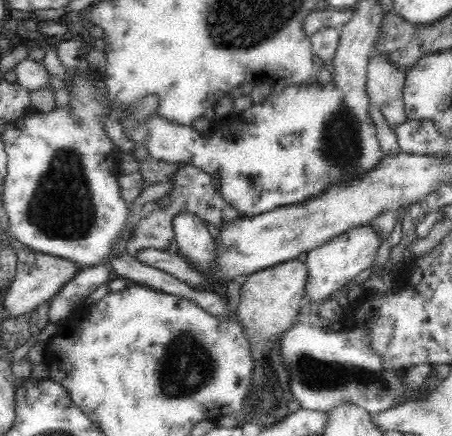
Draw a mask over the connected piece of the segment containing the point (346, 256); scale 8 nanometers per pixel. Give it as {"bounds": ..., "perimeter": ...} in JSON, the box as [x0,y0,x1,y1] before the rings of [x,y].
{"bounds":[305,224,382,311],"perimeter":[[[375,224],[363,228],[352,228],[341,236],[335,237],[328,243],[314,248],[307,253],[305,262],[307,268],[307,283],[305,296],[310,301],[313,311],[322,303],[331,299],[331,296],[342,290],[350,281],[354,280],[362,271],[372,266],[376,251],[382,239],[378,237]]]}

